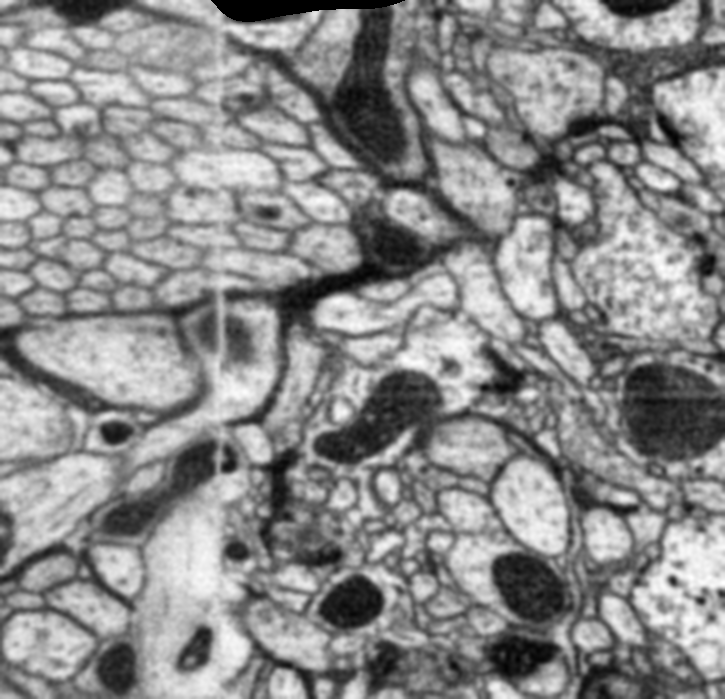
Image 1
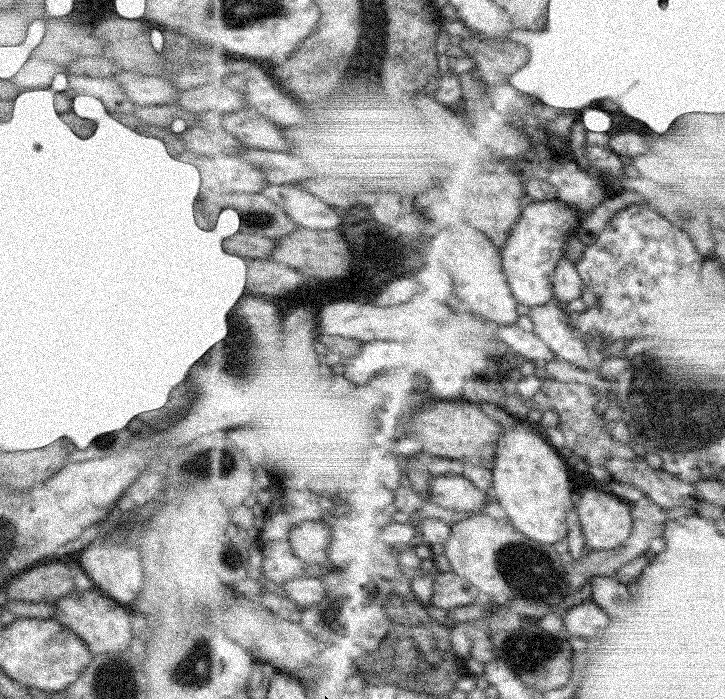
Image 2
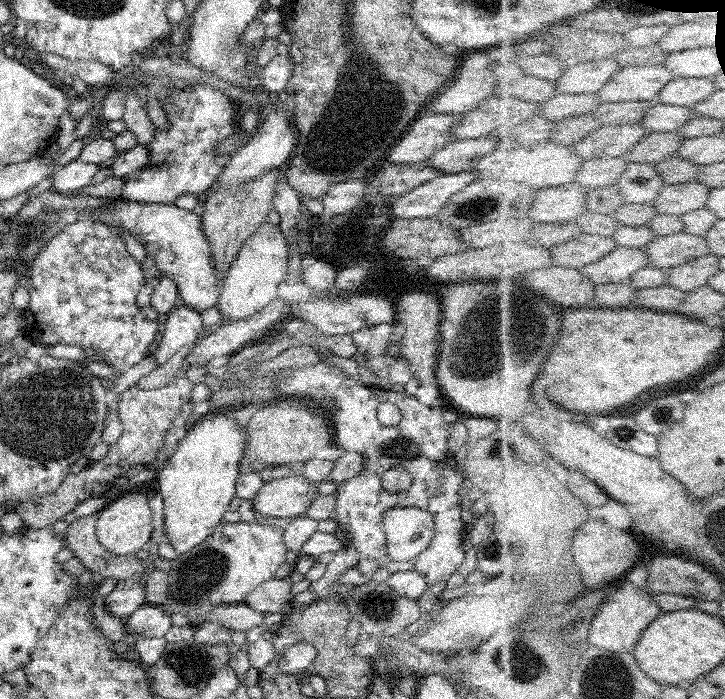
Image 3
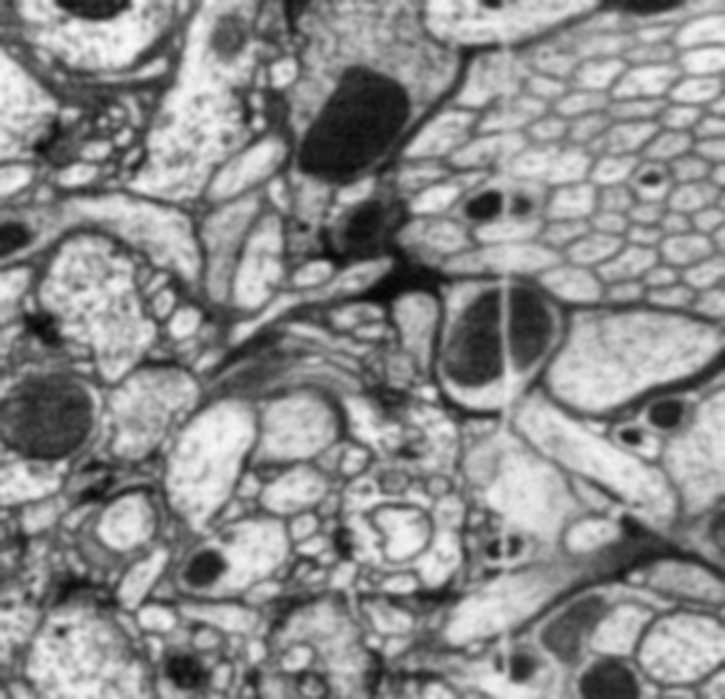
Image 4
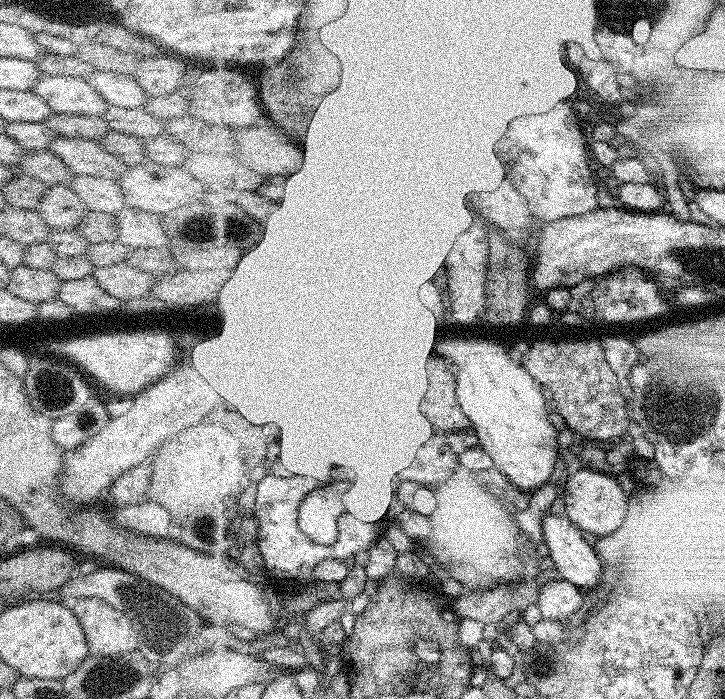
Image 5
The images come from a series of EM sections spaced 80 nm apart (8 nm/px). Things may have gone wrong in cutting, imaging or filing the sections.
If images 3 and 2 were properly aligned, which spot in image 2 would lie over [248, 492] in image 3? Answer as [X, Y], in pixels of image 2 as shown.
[479, 483]

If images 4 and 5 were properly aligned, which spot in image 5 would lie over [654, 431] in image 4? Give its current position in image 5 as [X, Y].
[69, 411]

